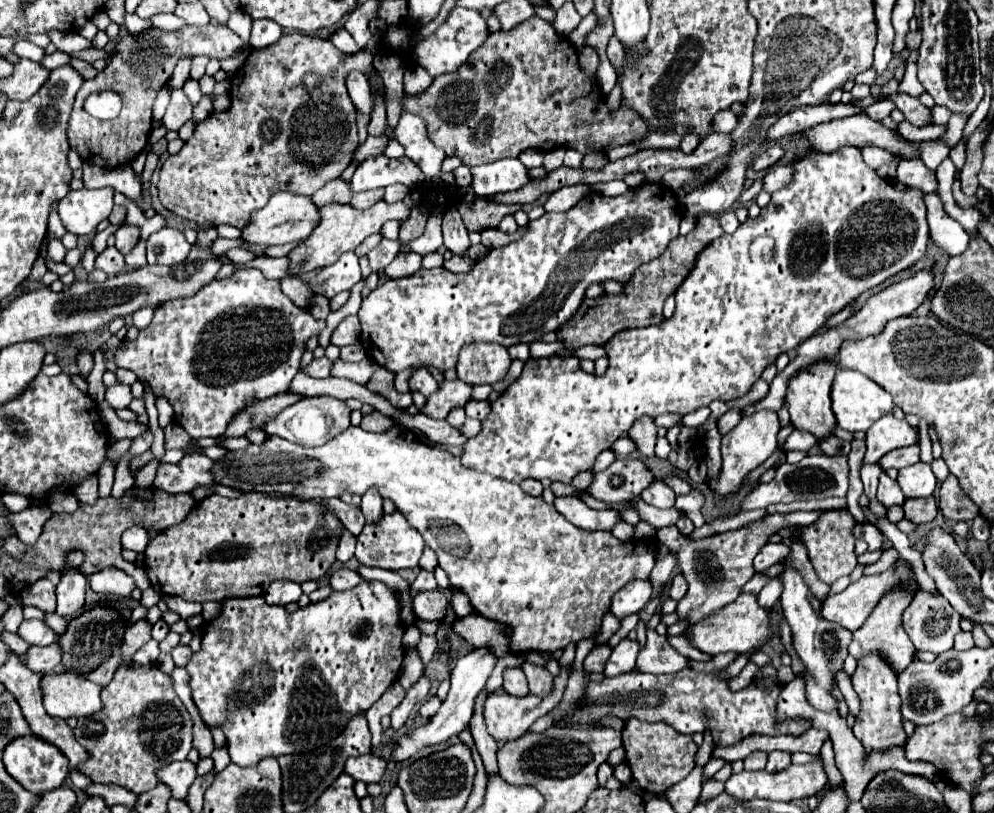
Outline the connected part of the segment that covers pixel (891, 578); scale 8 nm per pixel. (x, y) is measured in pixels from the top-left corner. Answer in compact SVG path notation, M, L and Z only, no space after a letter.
M891 566L887 572L877 576L863 576L861 580L849 584L843 592L823 600L821 616L829 622L843 626L849 632L855 632L869 618L869 612L877 606L881 596L907 580L907 566Z

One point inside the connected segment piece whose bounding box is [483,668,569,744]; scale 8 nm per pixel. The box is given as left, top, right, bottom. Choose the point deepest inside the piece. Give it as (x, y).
(506, 717)

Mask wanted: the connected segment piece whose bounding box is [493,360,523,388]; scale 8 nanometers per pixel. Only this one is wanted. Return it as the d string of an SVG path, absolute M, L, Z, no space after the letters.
M513 360L509 370L507 370L507 374L505 374L505 380L499 380L499 384L495 384L493 388L507 388L509 384L513 384L519 378L521 370L523 370L523 362L521 360Z

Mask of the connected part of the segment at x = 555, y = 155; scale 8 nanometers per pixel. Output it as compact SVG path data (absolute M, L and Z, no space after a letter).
M561 147L546 152L543 159L543 167L547 172L555 170L563 165L566 148Z

